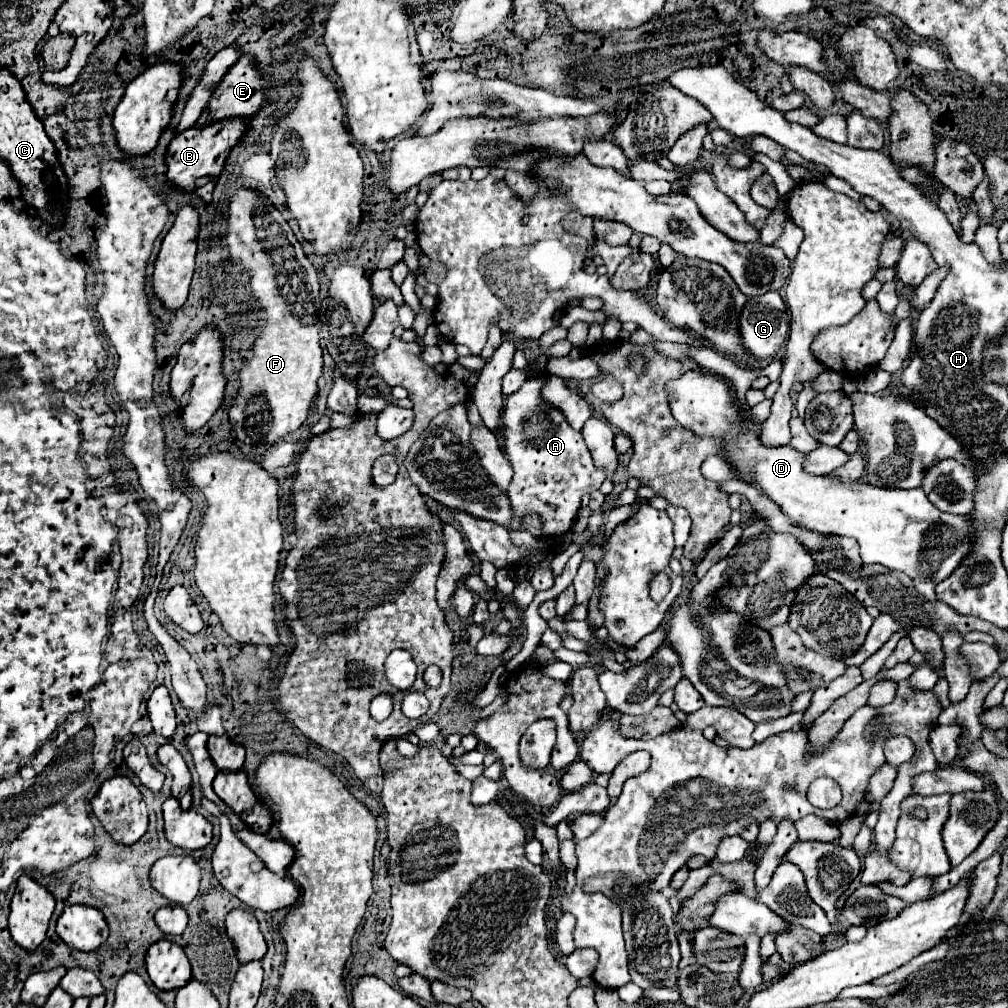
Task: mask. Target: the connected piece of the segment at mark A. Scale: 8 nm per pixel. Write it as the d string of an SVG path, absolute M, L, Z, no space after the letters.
M547 377L527 379L515 393L505 395L505 407L501 411L501 435L505 441L503 451L513 467L513 479L507 489L513 519L519 521L527 513L535 511L543 521L543 537L509 529L511 543L515 547L529 549L531 553L553 549L571 529L581 505L581 497L599 489L607 477L605 469L595 467L581 433L567 423L565 415L557 407L543 401L541 387L545 383Z

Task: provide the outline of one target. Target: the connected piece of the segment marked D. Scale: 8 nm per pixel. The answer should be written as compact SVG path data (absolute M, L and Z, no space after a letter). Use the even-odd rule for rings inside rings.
M689 369L681 377L669 381L665 387L667 387L665 391L669 397L671 415L677 419L677 423L683 425L685 429L689 429L695 437L721 439L723 457L727 459L731 469L735 469L737 473L749 475L751 485L759 487L771 501L775 501L781 507L783 515L793 525L799 525L799 527L805 527L811 531L819 531L825 535L833 533L833 535L845 535L845 537L857 539L861 553L863 553L863 561L881 563L881 565L887 565L889 569L903 571L905 575L911 577L915 591L925 601L931 601L931 603L937 601L935 599L935 585L939 581L943 581L943 577L949 577L951 569L955 569L955 565L959 565L959 561L969 553L971 527L967 525L967 517L941 513L939 509L935 509L935 505L931 505L931 501L927 501L921 487L907 489L907 491L903 491L903 489L881 489L881 487L867 485L863 481L843 483L839 477L807 475L807 471L803 469L803 461L807 455L793 449L791 445L781 445L781 447L763 445L759 439L761 425L751 419L749 411L739 407L739 399L733 395L731 385L727 381L719 379L717 375L707 375L703 371ZM937 523L947 525L947 537L945 535L943 537L925 537L925 533L931 527L935 527Z

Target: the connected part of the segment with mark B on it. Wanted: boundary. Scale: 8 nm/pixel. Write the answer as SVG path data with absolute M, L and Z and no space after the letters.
M245 119L239 121L219 121L213 125L207 125L207 129L187 129L175 137L165 153L165 177L167 181L185 193L195 193L203 203L211 201L213 185L217 181L217 175L223 169L223 163L229 155L229 149L239 141L239 137L245 133Z

